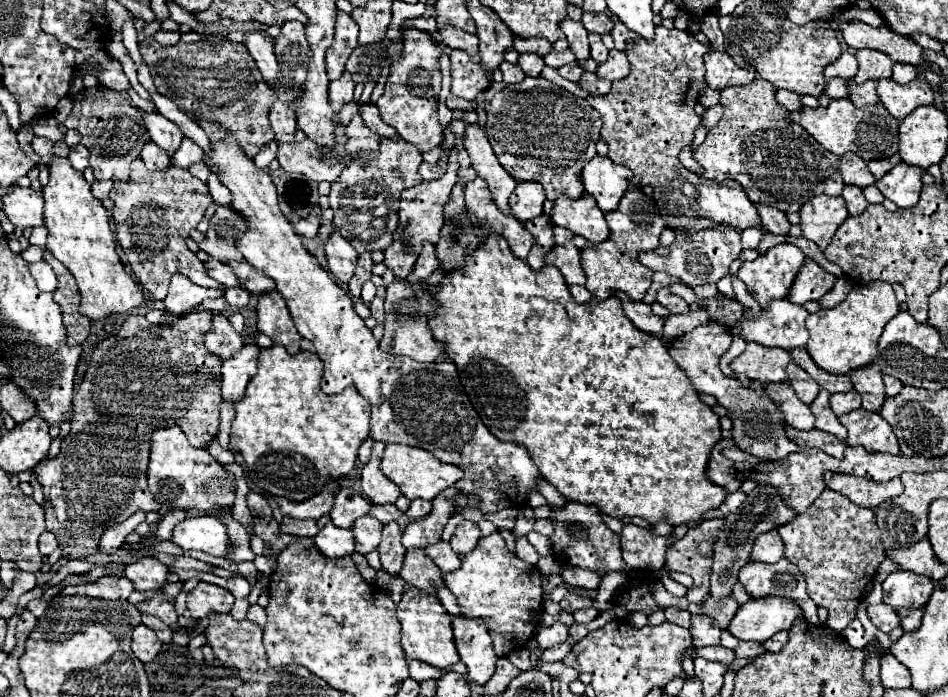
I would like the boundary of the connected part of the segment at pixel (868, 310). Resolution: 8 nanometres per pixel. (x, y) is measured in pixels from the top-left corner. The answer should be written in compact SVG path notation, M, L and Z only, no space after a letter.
M868 282L852 288L842 304L808 316L806 328L810 332L810 340L806 350L812 360L830 374L848 374L856 368L868 366L878 354L878 340L886 322L898 312L898 300L888 282Z

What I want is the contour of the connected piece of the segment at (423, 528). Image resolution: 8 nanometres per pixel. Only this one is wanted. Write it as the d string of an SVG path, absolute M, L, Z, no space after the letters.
M454 486L440 492L432 500L432 512L428 516L408 524L408 528L404 530L404 536L402 536L402 544L406 548L426 548L430 544L436 544L442 538L442 530L450 518L452 506L454 506L454 502L450 498L456 494L458 494L458 490Z

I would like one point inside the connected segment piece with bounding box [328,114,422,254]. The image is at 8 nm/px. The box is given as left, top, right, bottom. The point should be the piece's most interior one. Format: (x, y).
(365, 198)

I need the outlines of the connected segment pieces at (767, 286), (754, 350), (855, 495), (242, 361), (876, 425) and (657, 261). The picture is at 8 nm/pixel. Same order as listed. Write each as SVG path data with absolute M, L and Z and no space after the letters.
M778 244L764 256L744 262L738 270L738 278L746 284L748 292L762 308L768 308L772 300L788 298L790 286L800 272L806 256L792 244Z
M748 342L748 348L732 360L730 368L734 372L746 374L750 380L786 382L786 366L790 362L790 352L780 348L766 348L762 344Z
M826 472L824 480L826 480L826 488L840 492L850 502L854 502L856 506L862 506L862 508L876 508L880 502L900 496L904 492L900 478L894 478L886 484L878 484L878 482L872 482L866 478Z
M254 336L246 338L246 344L238 354L222 362L222 398L228 402L236 402L242 398L246 390L246 382L256 374L260 346Z
M852 410L838 418L848 430L848 446L864 446L868 452L900 454L898 440L880 414Z
M718 226L712 230L700 230L696 234L676 234L676 240L670 248L658 248L652 252L642 252L640 262L648 266L654 272L666 272L686 286L702 286L702 284L716 284L720 278L728 274L728 268L732 260L738 258L742 252L740 246L740 232L730 228L730 226Z

